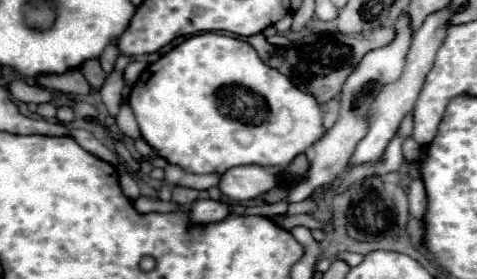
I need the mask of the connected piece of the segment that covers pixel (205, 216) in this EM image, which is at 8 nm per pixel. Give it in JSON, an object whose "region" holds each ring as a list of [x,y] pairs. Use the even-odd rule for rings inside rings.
{"region":[[[199,199],[191,207],[191,221],[193,223],[215,223],[229,215],[231,205],[227,201],[213,201],[213,199]]]}

